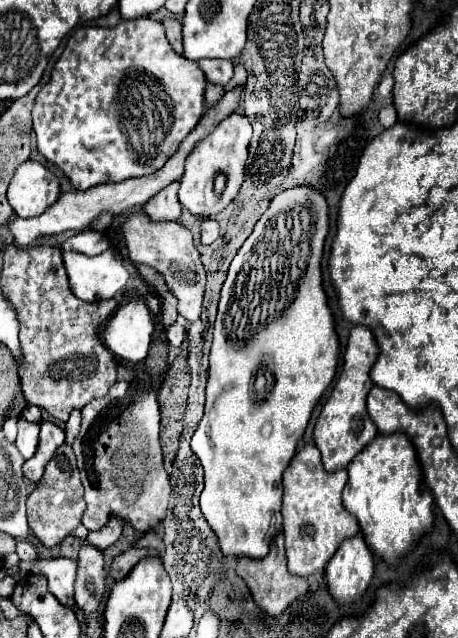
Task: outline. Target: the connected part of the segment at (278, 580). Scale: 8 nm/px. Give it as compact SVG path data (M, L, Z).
M282 533L272 539L270 553L264 559L238 559L236 573L248 583L252 597L260 609L264 609L268 615L280 615L284 613L296 599L302 599L308 593L308 581L304 577L294 577L286 569L286 553L284 553L284 537Z

